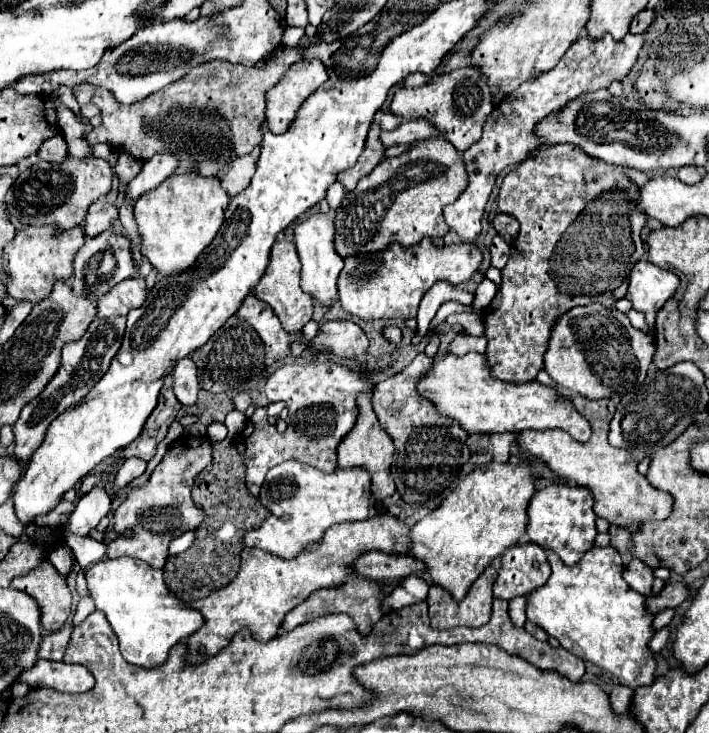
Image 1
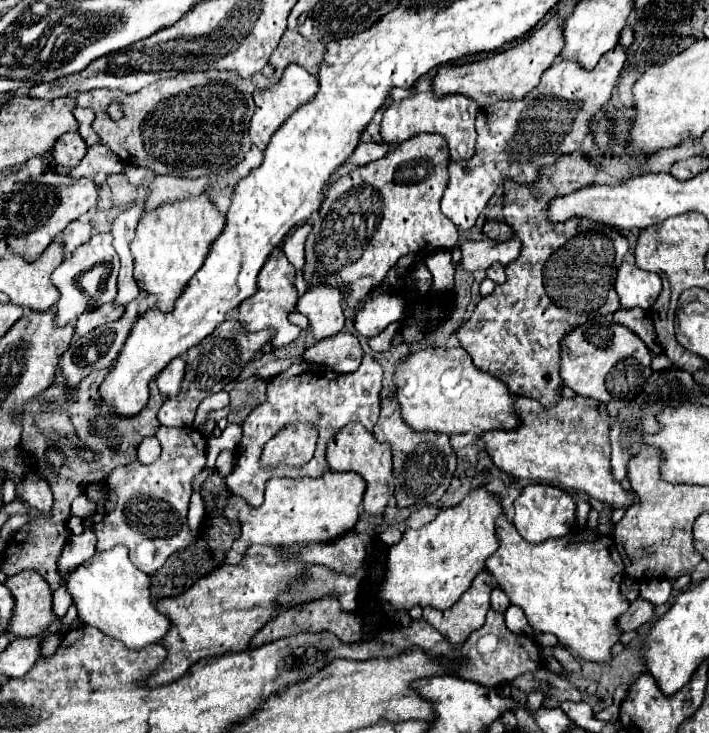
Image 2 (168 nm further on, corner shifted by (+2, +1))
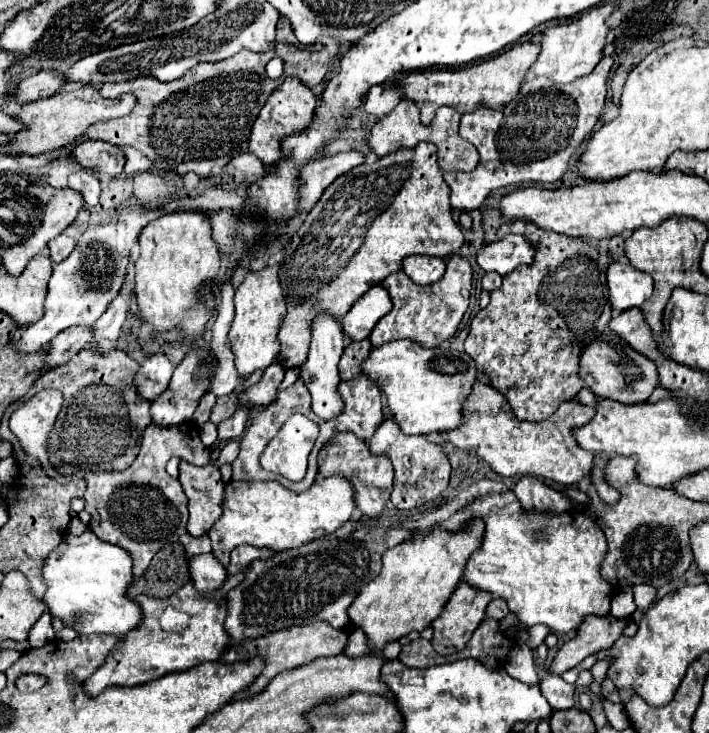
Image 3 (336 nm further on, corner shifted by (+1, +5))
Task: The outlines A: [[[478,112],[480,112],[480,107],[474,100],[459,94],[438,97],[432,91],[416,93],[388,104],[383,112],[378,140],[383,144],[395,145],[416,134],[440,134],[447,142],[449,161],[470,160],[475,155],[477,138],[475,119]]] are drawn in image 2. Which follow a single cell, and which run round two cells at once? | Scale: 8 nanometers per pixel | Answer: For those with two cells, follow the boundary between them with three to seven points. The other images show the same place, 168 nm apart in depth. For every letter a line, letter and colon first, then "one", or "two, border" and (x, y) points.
A: one

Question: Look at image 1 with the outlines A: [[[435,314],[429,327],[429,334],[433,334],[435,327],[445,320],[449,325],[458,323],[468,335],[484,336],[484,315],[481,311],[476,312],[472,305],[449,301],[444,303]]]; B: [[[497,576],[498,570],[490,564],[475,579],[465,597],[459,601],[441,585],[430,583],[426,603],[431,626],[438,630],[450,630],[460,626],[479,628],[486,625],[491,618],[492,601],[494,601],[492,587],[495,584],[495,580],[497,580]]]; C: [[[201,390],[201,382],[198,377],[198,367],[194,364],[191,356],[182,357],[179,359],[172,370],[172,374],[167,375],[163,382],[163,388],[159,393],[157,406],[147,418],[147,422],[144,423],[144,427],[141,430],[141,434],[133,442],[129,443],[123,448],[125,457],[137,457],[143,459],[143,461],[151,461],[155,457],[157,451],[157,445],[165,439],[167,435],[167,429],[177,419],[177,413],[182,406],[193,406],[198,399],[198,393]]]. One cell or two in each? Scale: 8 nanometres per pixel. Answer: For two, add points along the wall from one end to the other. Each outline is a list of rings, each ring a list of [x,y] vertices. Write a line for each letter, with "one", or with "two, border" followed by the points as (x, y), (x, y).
A: two, border (474, 311), (455, 312), (450, 314), (445, 320)
B: one
C: two, border (172, 374), (173, 391), (177, 400), (182, 405)

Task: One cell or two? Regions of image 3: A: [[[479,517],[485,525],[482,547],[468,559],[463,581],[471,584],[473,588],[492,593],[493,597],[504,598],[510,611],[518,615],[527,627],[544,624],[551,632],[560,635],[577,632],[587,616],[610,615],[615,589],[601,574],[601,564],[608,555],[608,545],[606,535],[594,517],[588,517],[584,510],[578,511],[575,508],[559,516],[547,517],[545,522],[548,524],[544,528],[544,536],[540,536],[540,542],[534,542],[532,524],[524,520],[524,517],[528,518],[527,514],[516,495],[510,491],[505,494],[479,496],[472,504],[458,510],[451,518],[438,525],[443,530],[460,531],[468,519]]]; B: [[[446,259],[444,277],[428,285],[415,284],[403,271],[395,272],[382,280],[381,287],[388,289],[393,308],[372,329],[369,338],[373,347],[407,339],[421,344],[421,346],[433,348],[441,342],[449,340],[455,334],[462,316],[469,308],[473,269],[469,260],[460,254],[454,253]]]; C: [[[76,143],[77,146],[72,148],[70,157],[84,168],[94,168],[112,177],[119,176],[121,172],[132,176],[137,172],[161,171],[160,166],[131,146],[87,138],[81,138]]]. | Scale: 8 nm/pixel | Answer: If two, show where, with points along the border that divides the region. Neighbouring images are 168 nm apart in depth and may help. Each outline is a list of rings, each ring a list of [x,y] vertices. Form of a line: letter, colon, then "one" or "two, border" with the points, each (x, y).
A: one
B: one
C: two, border (117, 145), (125, 158), (123, 171)

